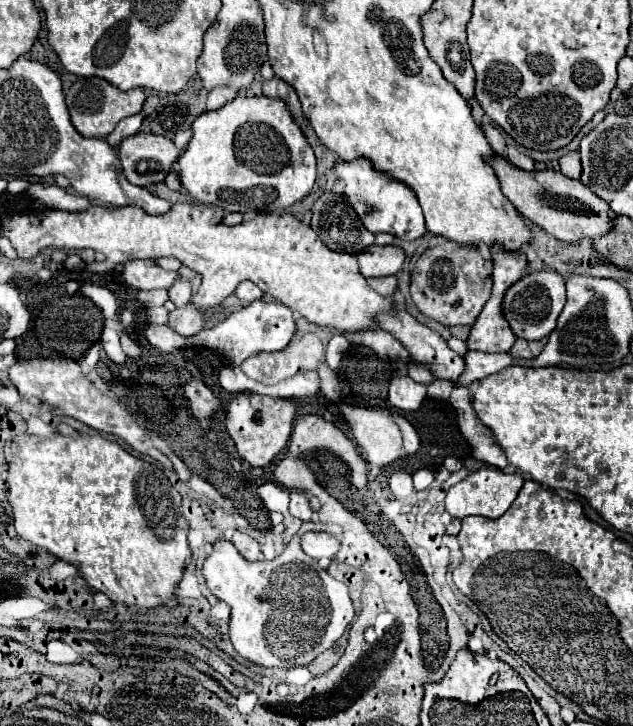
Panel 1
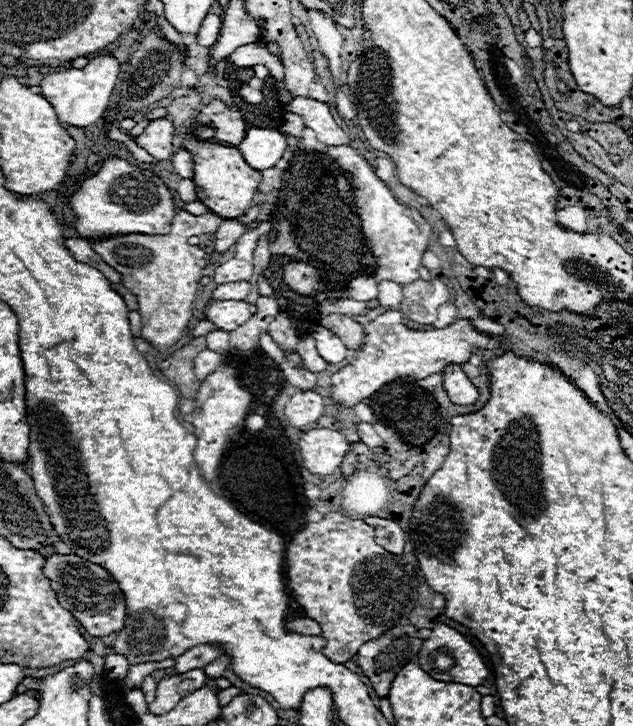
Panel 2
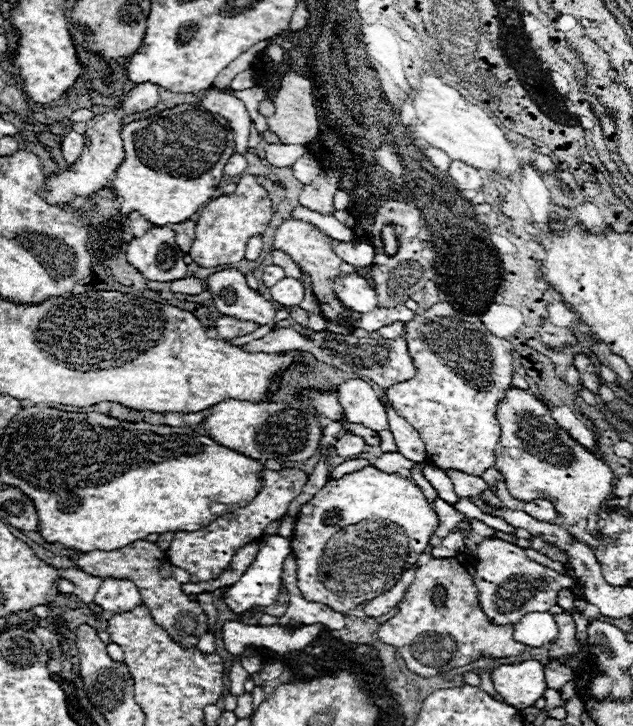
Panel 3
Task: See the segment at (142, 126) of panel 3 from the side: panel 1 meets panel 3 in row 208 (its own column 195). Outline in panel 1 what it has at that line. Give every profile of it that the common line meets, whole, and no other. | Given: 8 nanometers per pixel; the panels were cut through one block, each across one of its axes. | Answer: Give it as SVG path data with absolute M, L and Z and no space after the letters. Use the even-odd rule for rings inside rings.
M236 96L226 106L200 114L194 124L194 138L178 158L180 182L196 202L218 204L226 212L242 212L246 216L280 212L300 202L316 180L316 158L304 132L294 122L284 100L260 96Z

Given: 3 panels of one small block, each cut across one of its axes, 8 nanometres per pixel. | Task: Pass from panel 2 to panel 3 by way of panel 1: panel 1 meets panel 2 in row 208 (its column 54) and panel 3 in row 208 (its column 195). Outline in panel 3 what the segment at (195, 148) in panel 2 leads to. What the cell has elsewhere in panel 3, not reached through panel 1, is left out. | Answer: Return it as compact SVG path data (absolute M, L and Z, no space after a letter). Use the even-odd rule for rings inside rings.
M246 174L238 180L238 188L232 194L214 198L206 208L200 210L196 220L196 238L190 248L190 256L198 266L210 268L220 264L234 264L244 258L244 248L250 236L264 234L272 218L272 202L266 190L256 182L254 176ZM296 206L294 212L292 212L294 218L300 218L300 220L306 220L306 222L312 222L314 226L322 228L328 236L340 240L340 242L352 242L354 234L352 230L348 230L344 224L340 224L334 216L322 216L318 212L312 212L312 210L306 210L302 206Z

